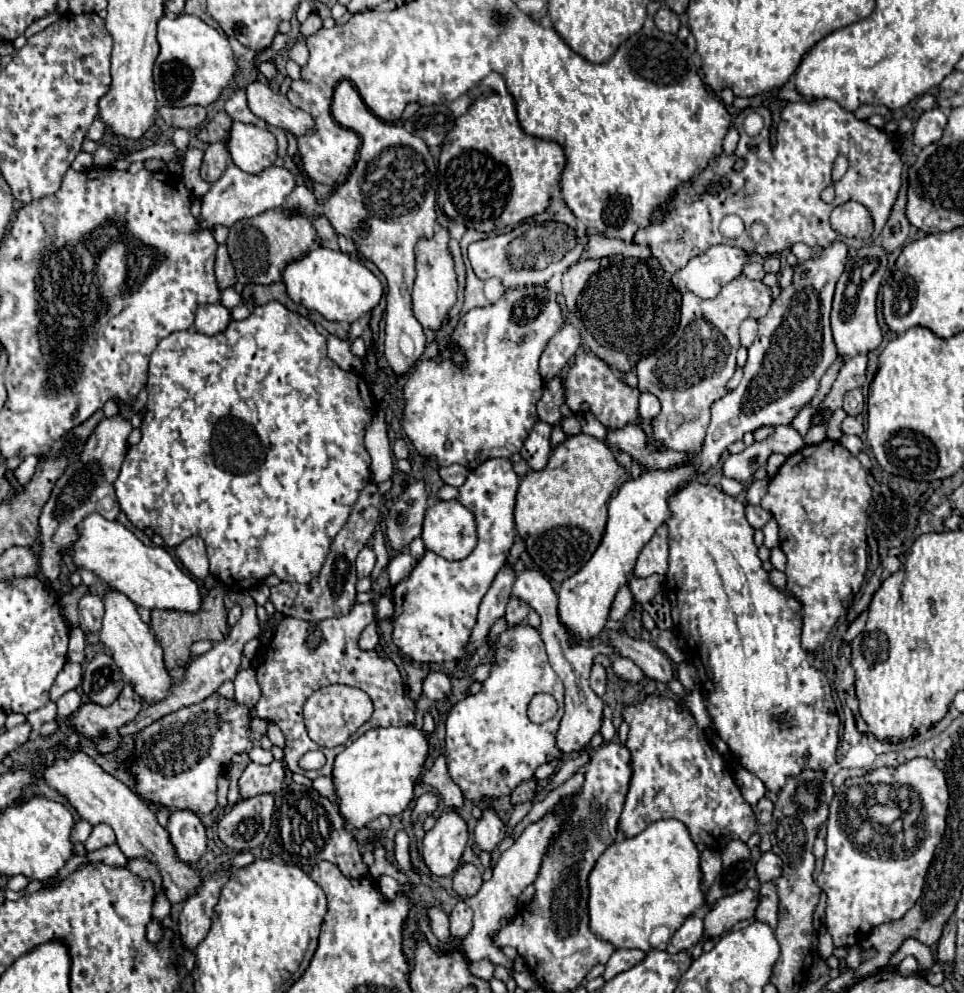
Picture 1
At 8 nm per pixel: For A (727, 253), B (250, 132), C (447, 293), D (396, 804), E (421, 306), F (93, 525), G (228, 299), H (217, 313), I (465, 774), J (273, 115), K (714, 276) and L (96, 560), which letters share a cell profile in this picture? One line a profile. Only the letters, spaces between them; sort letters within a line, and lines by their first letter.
A K
B
C E
D
F L
G
H
I
J

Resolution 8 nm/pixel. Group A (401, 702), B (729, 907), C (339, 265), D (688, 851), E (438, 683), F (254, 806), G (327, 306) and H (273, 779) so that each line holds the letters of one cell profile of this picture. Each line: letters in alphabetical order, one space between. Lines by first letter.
A
B
C G
D
E
F
H

